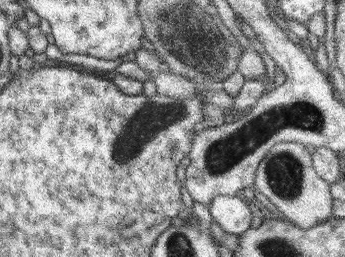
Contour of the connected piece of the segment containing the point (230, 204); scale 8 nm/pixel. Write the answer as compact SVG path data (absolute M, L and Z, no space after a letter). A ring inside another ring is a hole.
M218 196L209 203L208 209L221 230L239 236L250 229L254 217L248 204L237 197Z

